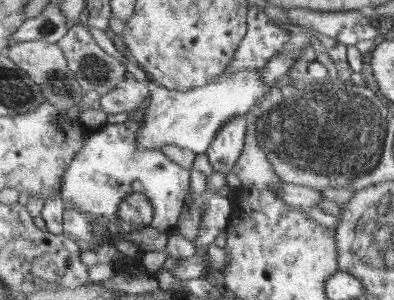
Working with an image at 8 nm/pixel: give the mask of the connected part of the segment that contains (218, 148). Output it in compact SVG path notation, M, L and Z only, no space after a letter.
M238 116L226 122L207 150L214 172L232 173L242 155L248 130L247 116Z

